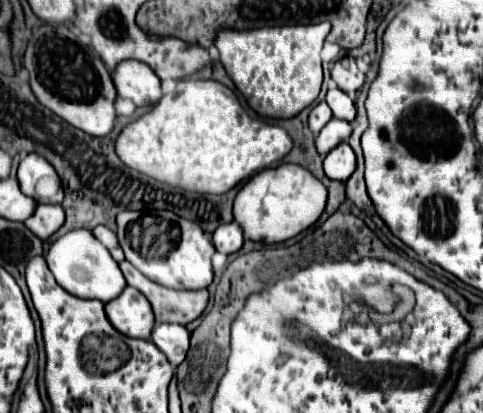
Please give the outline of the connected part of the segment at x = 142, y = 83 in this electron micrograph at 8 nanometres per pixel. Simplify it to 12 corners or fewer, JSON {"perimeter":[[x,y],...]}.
{"perimeter":[[121,61],[113,81],[137,107],[163,97],[159,77],[141,61]]}

